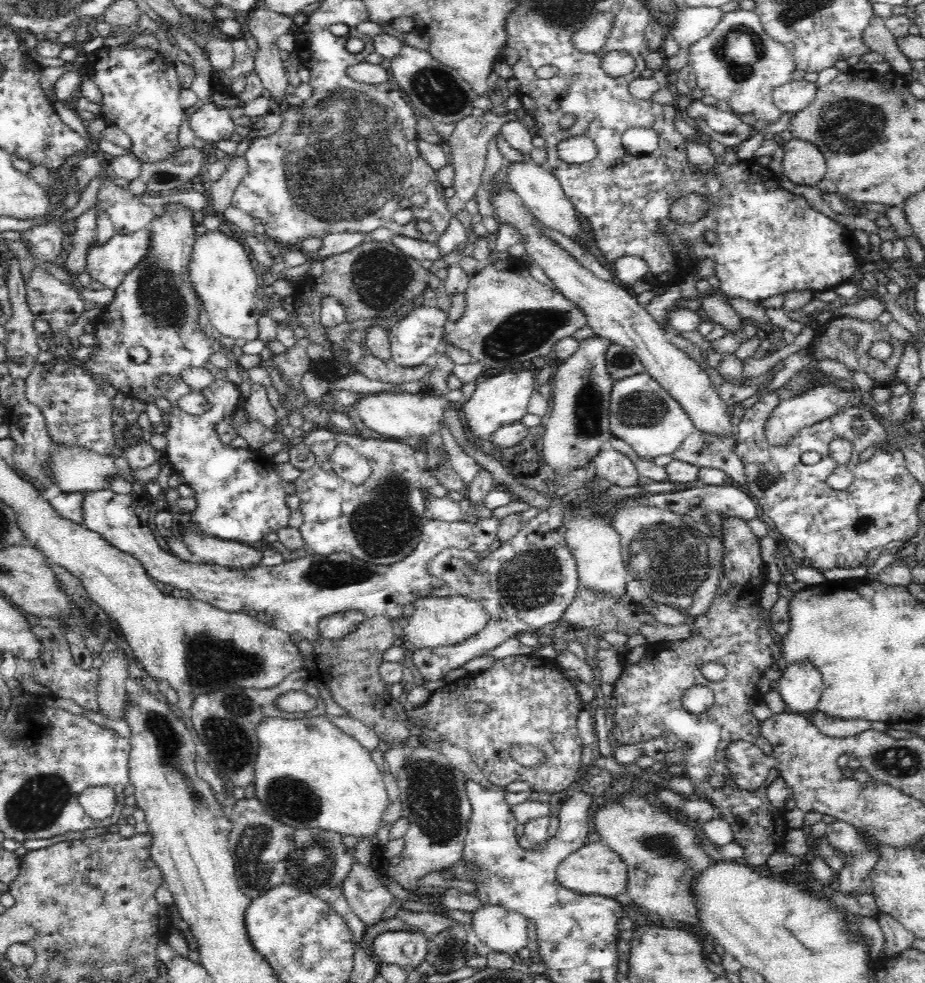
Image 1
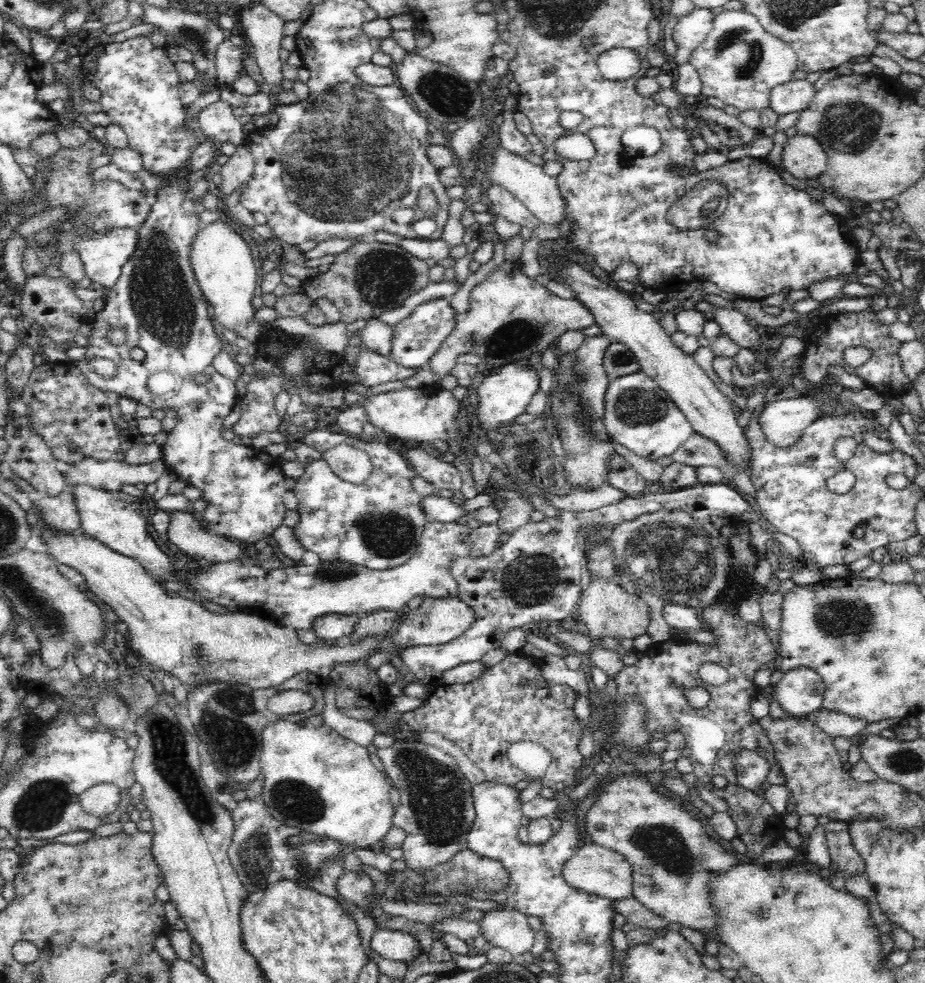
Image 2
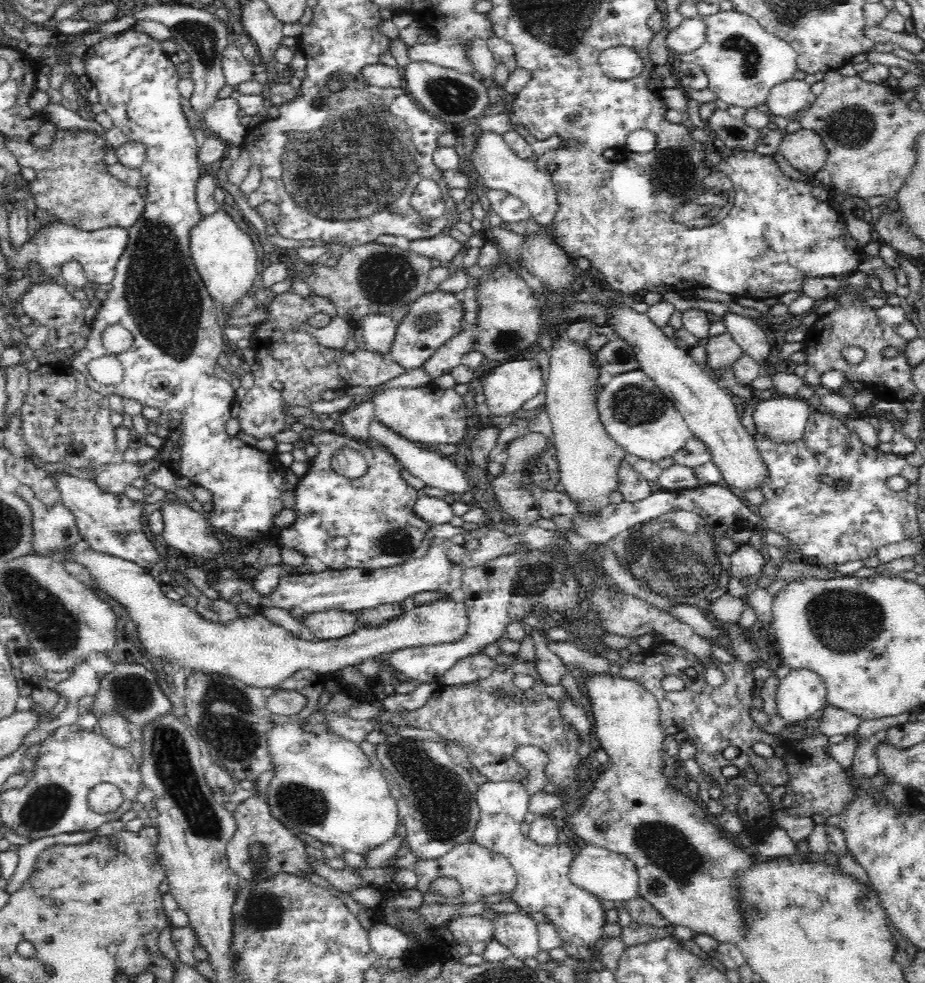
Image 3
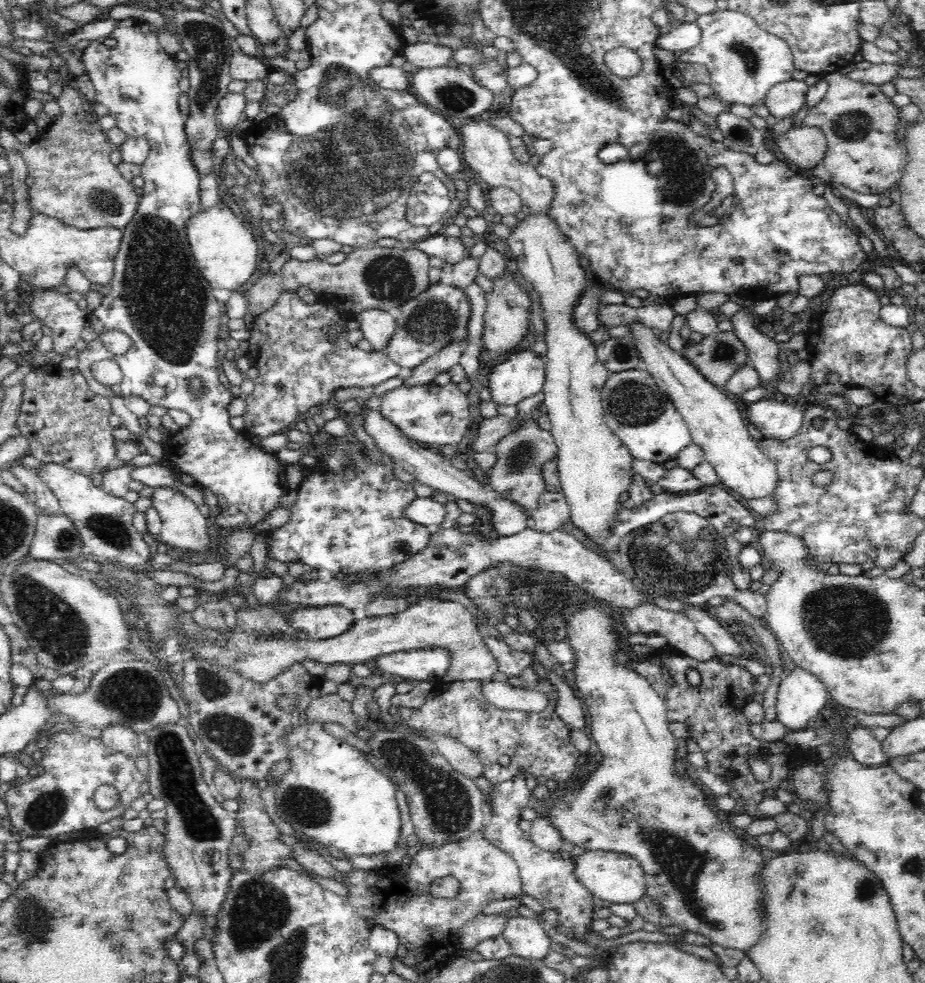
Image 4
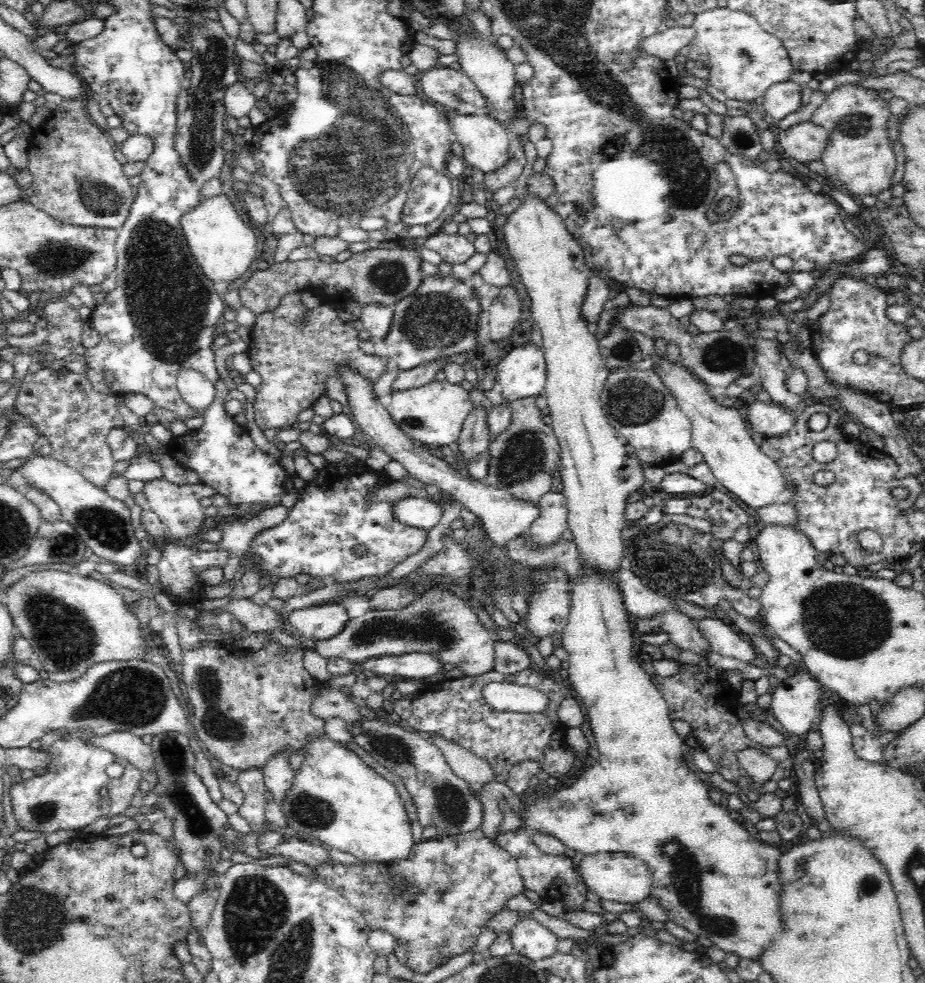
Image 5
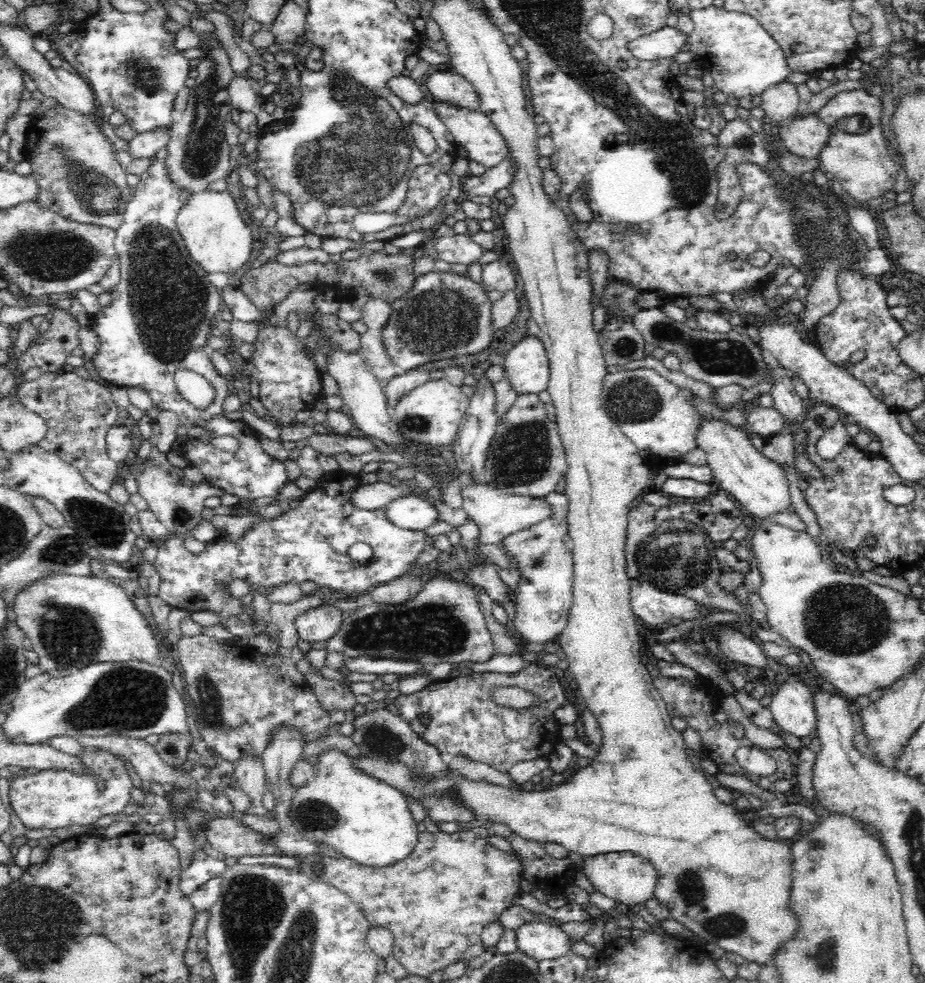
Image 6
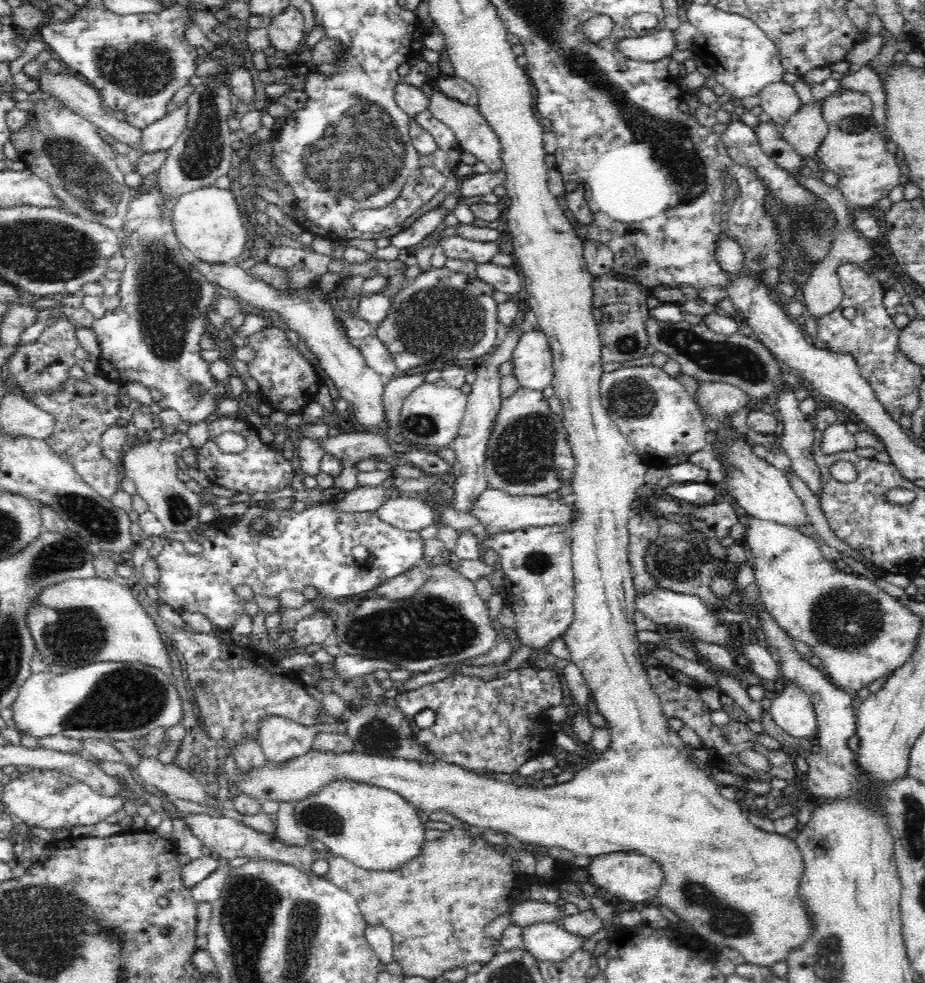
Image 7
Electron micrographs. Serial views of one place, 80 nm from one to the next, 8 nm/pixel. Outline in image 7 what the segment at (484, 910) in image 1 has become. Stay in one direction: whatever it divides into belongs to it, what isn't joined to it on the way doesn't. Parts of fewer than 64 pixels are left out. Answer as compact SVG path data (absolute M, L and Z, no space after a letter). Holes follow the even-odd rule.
M561 923L532 924L522 927L521 931L521 947L542 962L568 958L582 948L585 940L566 931Z

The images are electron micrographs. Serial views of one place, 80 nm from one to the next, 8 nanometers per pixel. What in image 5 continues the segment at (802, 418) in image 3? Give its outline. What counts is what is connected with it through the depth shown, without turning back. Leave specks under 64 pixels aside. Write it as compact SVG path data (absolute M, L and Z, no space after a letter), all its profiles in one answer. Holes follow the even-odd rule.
M756 400L746 407L746 420L752 432L768 437L786 437L797 418L790 410L782 410L779 406Z

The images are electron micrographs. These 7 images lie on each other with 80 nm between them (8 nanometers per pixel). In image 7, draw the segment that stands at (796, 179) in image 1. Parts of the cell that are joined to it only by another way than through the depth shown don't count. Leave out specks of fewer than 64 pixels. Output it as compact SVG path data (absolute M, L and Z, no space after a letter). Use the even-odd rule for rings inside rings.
M820 101L802 105L788 122L780 127L782 139L801 157L816 158L820 143L829 131Z

